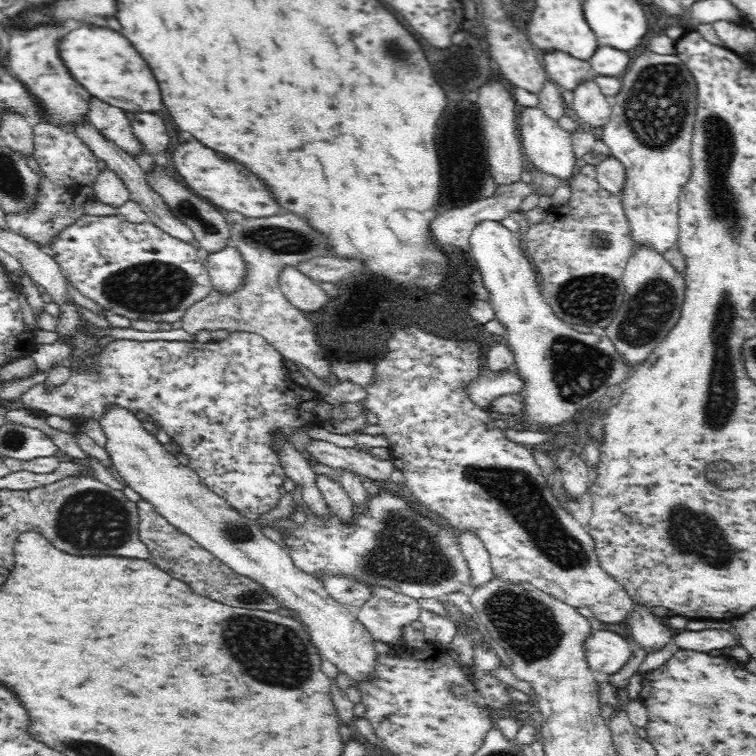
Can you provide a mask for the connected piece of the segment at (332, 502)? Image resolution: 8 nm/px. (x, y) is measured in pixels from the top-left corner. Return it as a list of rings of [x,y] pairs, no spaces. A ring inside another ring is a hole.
[[[317,474],[315,485],[322,493],[332,512],[336,513],[337,518],[345,526],[350,526],[352,520],[354,520],[354,514],[352,514],[353,502],[342,483],[326,474]]]

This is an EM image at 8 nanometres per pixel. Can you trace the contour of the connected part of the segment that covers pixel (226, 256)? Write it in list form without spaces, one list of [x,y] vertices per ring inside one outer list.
[[[227,246],[224,250],[209,255],[207,263],[204,264],[214,288],[222,293],[242,290],[248,278],[248,267],[238,248]]]

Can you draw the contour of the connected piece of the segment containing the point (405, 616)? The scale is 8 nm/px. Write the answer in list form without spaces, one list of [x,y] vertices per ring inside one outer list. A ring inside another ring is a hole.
[[[372,586],[369,590],[371,597],[368,602],[365,602],[364,607],[355,610],[357,620],[366,627],[373,639],[392,644],[402,636],[405,627],[420,619],[422,606],[418,600],[386,587]]]

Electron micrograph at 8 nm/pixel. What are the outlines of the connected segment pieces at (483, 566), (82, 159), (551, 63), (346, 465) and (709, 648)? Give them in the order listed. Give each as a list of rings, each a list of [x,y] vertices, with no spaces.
[[[466,529],[460,534],[462,556],[466,556],[471,569],[471,587],[482,586],[495,576],[492,558],[482,537],[472,529]]]
[[[33,122],[33,138],[34,138],[34,158],[43,168],[49,177],[40,177],[39,204],[26,214],[5,214],[6,221],[12,231],[22,234],[22,236],[41,245],[48,245],[51,238],[58,234],[66,226],[70,226],[84,215],[84,203],[95,200],[95,190],[93,184],[98,178],[98,159],[94,156],[92,149],[84,143],[72,130],[62,128],[61,126],[50,125],[45,122]]]
[[[544,52],[543,60],[550,81],[555,82],[562,90],[574,91],[576,86],[595,77],[587,61],[578,61],[566,52]]]
[[[312,440],[305,450],[317,462],[326,464],[330,468],[354,471],[363,478],[386,480],[390,478],[390,473],[395,469],[391,460],[374,457],[365,448],[343,448],[332,442]]]
[[[707,628],[701,631],[682,630],[673,637],[680,649],[695,650],[705,653],[724,651],[726,647],[738,645],[735,631],[722,628]]]

